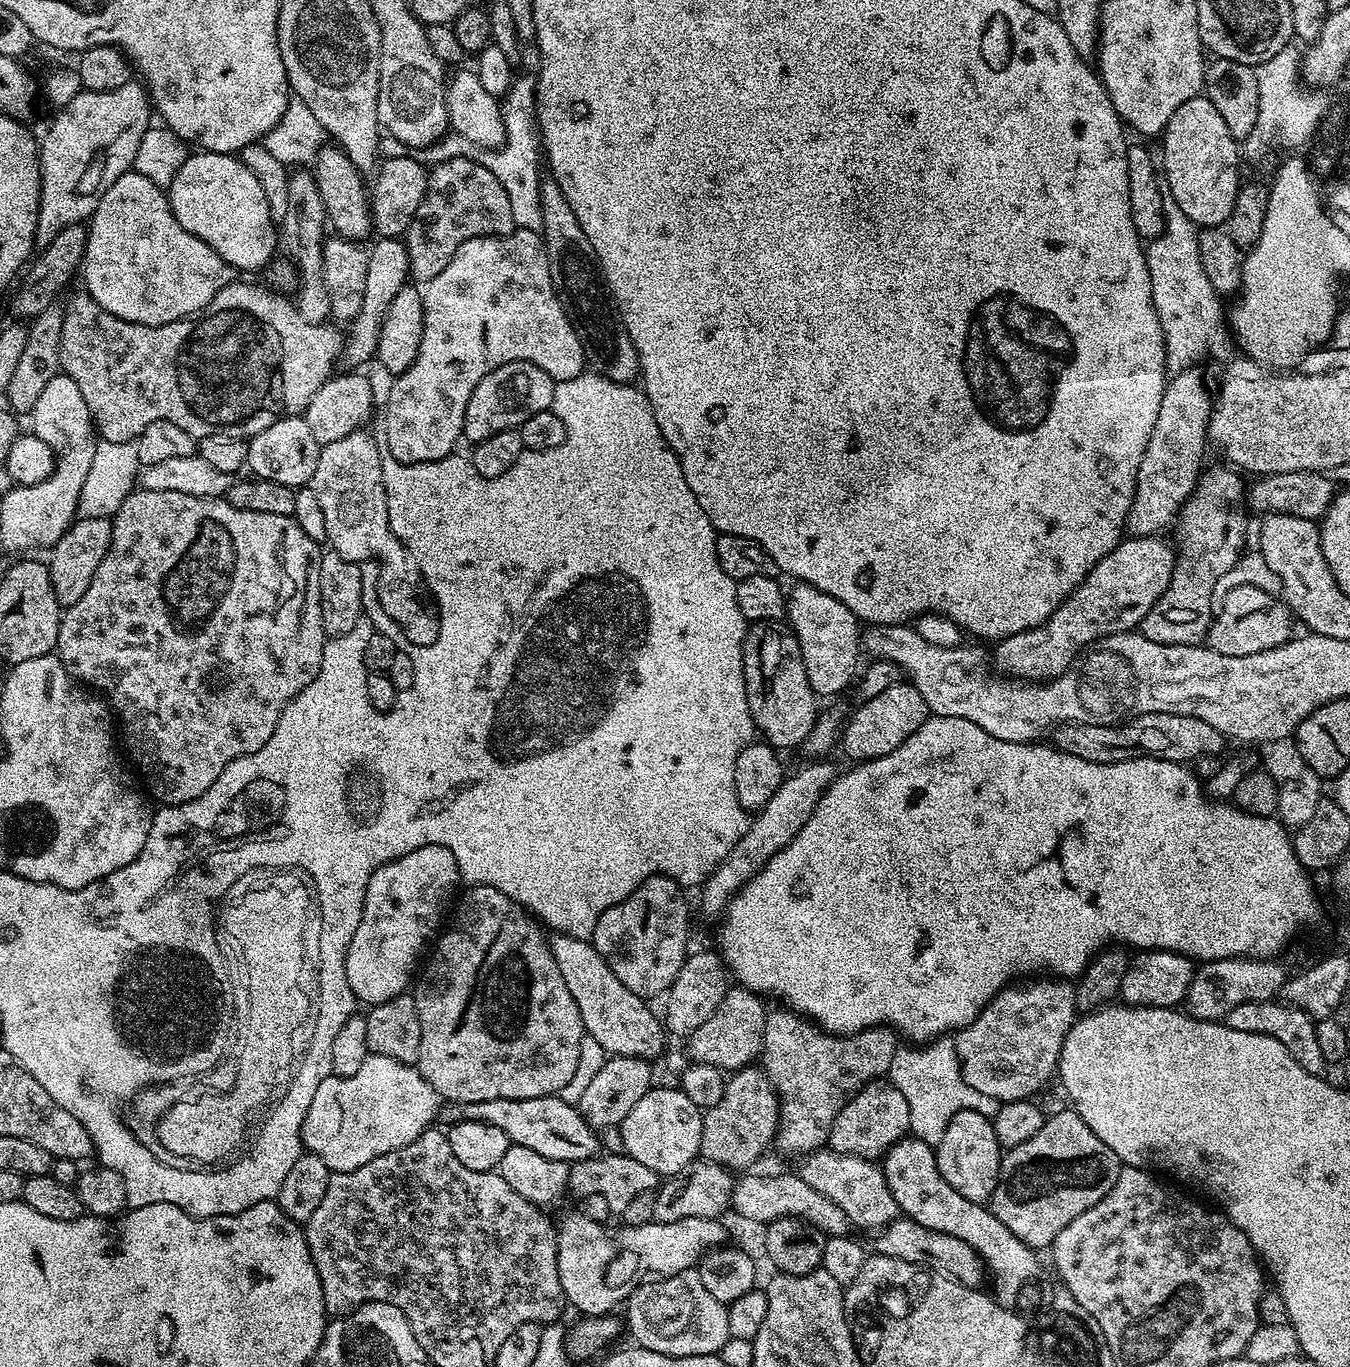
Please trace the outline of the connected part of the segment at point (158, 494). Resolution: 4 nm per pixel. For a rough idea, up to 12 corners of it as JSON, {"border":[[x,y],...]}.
{"border":[[137,487],[54,652],[160,806],[326,639],[291,516]]}

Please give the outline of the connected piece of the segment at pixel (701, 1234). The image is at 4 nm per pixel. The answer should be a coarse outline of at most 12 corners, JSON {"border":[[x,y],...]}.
{"border":[[719,1219],[559,1221],[558,1282],[584,1316],[695,1269]]}

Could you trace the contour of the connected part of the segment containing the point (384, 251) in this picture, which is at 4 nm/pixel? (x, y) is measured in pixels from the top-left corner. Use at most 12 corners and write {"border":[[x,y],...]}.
{"border":[[397,237],[369,249],[362,308],[349,325],[343,363],[375,357],[390,302],[407,285]]}

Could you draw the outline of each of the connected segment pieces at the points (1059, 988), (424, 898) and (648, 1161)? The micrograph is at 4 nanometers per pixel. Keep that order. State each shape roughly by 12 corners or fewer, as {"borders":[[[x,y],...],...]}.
{"borders":[[[1067,979],[1003,988],[954,1036],[978,1094],[1027,1100],[1078,1019]],[[446,846],[374,870],[350,938],[361,1005],[409,991],[460,883]],[[653,1086],[618,1125],[657,1177],[700,1156],[704,1112]]]}

